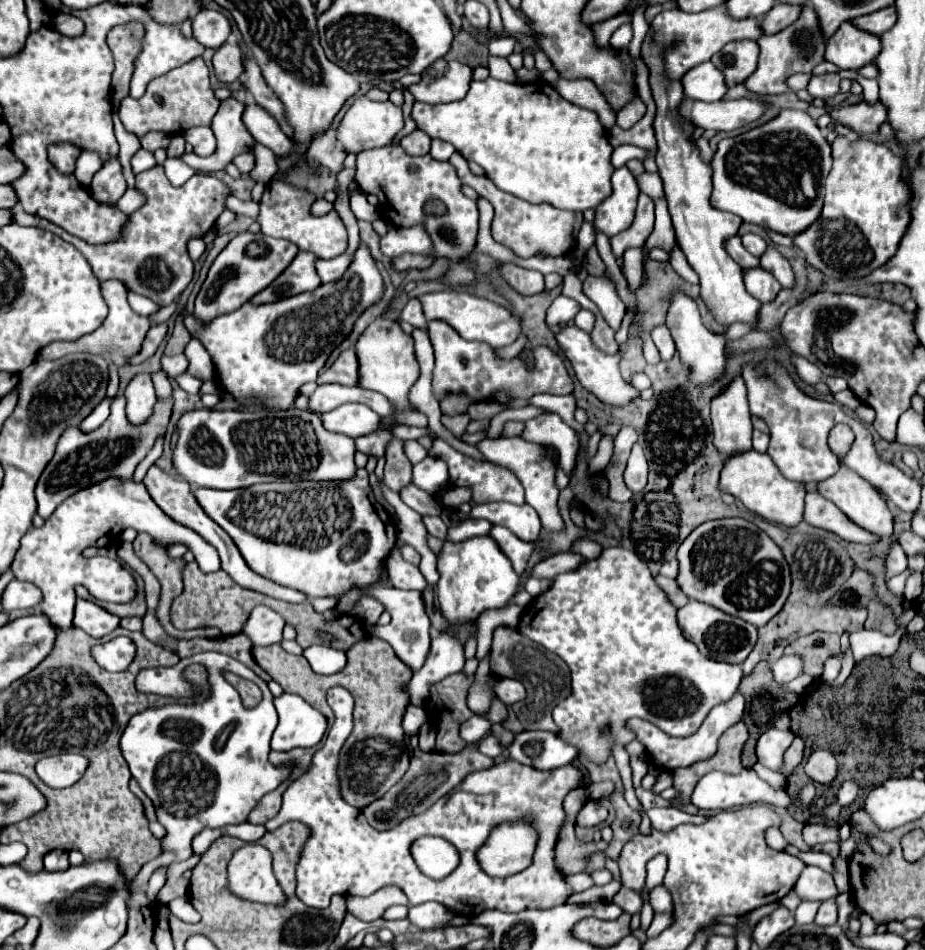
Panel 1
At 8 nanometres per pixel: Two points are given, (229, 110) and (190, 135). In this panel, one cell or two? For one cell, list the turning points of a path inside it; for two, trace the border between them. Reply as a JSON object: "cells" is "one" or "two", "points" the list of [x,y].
{"cells":"two","points":[[193,153],[197,154],[197,156],[200,157],[207,157],[213,154],[213,152],[216,150],[216,138],[210,127]]}

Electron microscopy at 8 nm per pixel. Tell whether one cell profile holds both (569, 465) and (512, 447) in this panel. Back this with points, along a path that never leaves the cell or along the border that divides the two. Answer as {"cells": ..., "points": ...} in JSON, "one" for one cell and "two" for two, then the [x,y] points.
{"cells":"two","points":[[550,456],[555,461]]}

